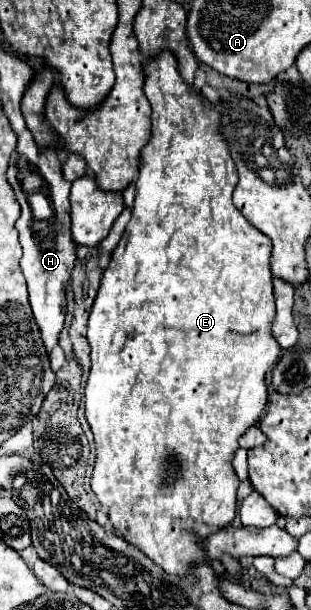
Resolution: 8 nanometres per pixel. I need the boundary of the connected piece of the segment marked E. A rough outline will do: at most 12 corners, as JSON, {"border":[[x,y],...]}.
{"border":[[160,54],[88,320],[92,492],[178,578],[280,358],[270,238]]}

